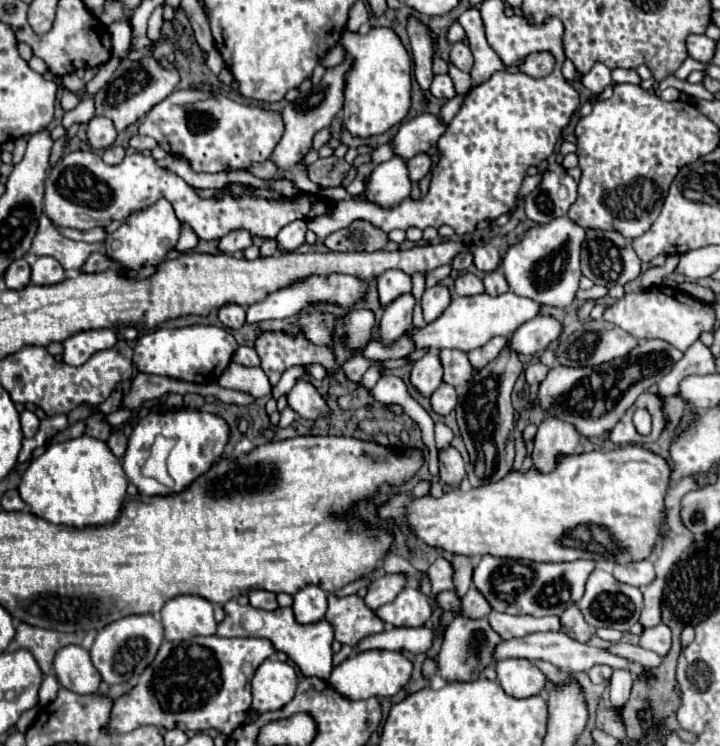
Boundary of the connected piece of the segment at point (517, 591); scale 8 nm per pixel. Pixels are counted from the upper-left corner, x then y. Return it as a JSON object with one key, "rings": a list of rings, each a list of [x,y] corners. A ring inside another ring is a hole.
{"rings":[[[484,555],[474,569],[472,583],[486,601],[498,613],[508,615],[562,615],[566,607],[578,603],[584,593],[584,583],[594,569],[594,561],[572,561],[572,563],[534,563],[506,557]]]}

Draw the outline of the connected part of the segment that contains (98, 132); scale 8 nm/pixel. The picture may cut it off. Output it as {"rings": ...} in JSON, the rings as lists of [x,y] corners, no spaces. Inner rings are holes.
{"rings":[[[94,117],[88,123],[88,143],[92,149],[96,149],[96,151],[108,149],[114,145],[114,139],[116,139],[116,129],[110,119]]]}

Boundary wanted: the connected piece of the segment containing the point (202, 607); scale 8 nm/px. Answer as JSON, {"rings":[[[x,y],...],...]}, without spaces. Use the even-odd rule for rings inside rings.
{"rings":[[[194,595],[174,597],[162,609],[162,625],[166,641],[214,635],[216,633],[214,605]]]}

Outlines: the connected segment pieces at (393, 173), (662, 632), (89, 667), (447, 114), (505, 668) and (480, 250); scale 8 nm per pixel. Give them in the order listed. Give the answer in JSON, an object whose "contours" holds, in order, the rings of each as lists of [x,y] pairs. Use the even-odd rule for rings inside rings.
{"contours":[[[[392,157],[374,169],[366,181],[364,197],[382,209],[392,209],[410,195],[410,187],[412,183],[408,179],[406,163],[400,157]]],[[[660,623],[658,627],[644,631],[640,635],[640,647],[650,649],[650,651],[658,653],[660,657],[664,657],[670,649],[670,629],[664,623]]],[[[68,645],[56,653],[54,675],[64,689],[80,695],[96,693],[102,681],[100,673],[90,661],[88,651],[78,645]]],[[[456,95],[452,101],[448,101],[448,103],[440,109],[440,119],[442,119],[444,123],[452,121],[452,117],[458,113],[460,105],[462,105],[462,97],[460,97],[460,95]]],[[[504,659],[496,663],[498,683],[516,699],[540,695],[546,685],[546,675],[528,659]]],[[[480,245],[474,249],[474,265],[478,271],[484,271],[484,273],[490,273],[490,271],[496,271],[500,267],[500,253],[494,245]]]]}

